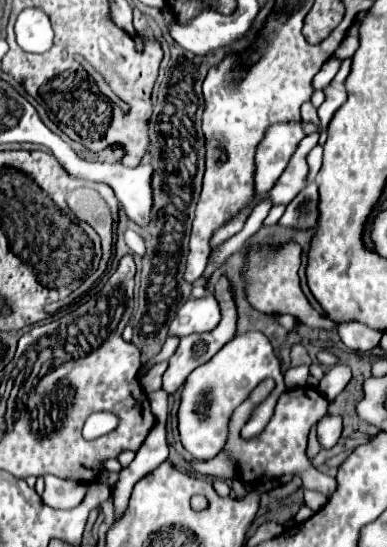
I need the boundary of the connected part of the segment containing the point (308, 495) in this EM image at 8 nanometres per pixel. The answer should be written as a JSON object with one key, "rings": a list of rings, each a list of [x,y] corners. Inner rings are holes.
{"rings":[[[305,490],[305,504],[317,512],[319,506],[323,506],[327,502],[327,496],[323,492],[317,492],[317,490]]]}

